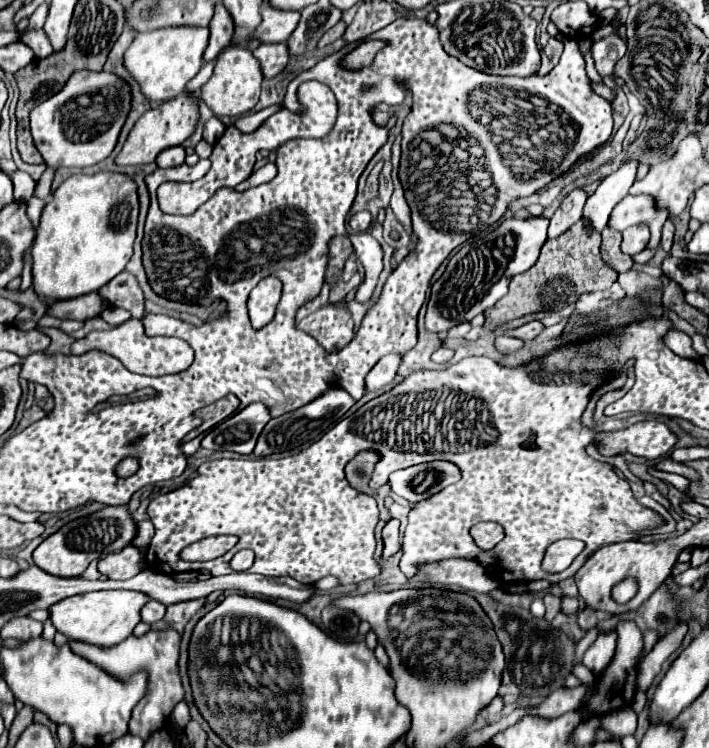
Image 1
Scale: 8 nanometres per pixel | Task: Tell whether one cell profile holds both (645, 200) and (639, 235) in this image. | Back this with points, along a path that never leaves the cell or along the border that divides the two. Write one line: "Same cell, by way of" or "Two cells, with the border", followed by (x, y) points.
Two cells, with the border (622, 232), (622, 230), (628, 229), (629, 227), (635, 225), (647, 224), (650, 229), (650, 240), (647, 244), (646, 249)

